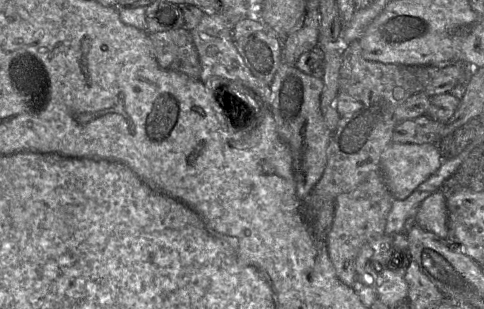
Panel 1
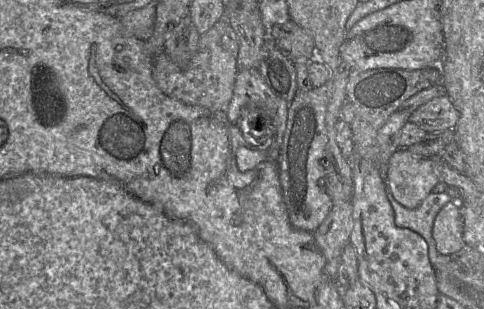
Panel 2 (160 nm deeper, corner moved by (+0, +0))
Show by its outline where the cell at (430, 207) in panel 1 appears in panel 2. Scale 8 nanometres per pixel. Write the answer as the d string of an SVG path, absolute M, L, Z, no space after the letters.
M452 199L437 214L432 229L437 250L443 255L453 255L466 244L463 238L464 218L461 207Z

